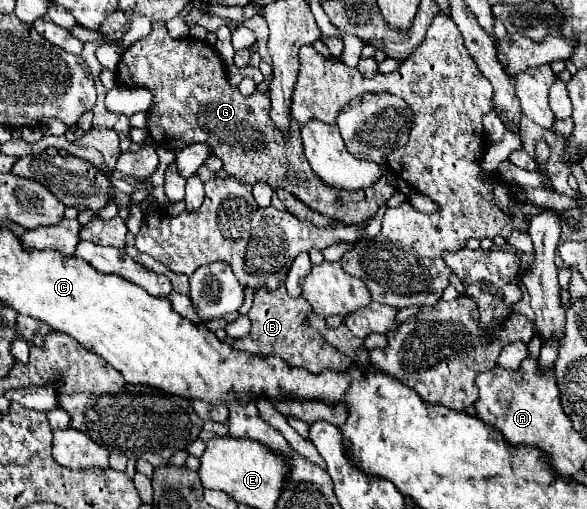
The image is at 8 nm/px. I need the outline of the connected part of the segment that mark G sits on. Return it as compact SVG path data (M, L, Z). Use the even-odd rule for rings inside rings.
M154 21L152 33L124 51L118 63L118 75L118 83L146 87L154 93L148 133L158 145L176 151L184 145L206 143L212 147L212 153L224 161L224 171L238 181L248 185L266 181L272 189L282 185L310 209L342 223L364 223L396 193L388 183L390 169L386 165L382 177L366 189L344 191L320 183L312 167L308 167L308 159L304 159L300 125L292 119L292 135L280 135L280 131L276 131L268 115L268 91L254 91L244 97L238 87L228 81L226 65L210 43L192 37L174 39L168 35L164 21Z

